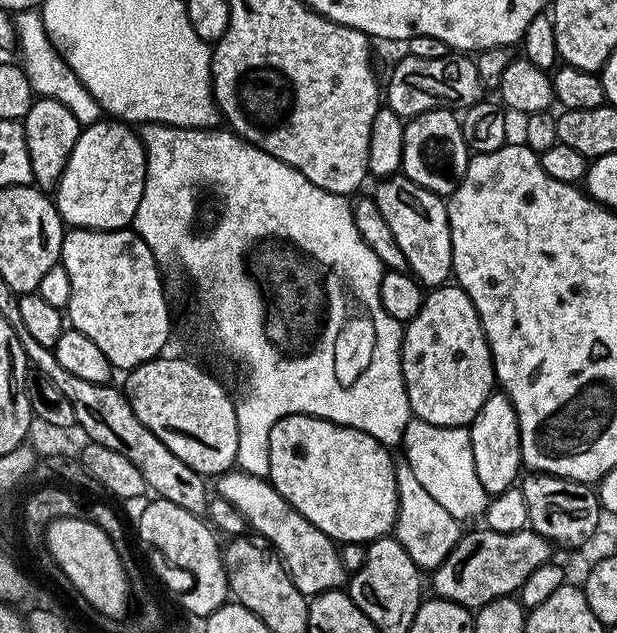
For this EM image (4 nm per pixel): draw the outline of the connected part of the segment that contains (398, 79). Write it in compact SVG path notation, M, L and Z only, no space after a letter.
M403 56L403 59L392 68L391 79L385 82L386 105L404 120L424 114L426 110L440 108L454 108L462 112L474 102L480 101L484 94L485 87L481 84L481 76L477 76L475 60L471 56L445 58Z

